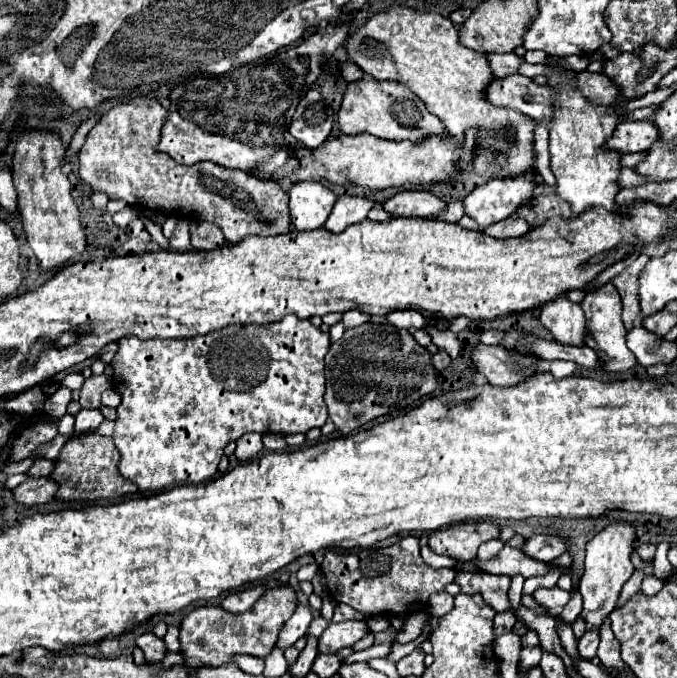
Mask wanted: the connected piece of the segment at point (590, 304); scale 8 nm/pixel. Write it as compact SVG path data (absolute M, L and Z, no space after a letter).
M606 283L604 287L586 293L580 305L582 305L582 311L586 313L586 345L598 353L604 365L604 371L614 371L614 373L630 371L636 365L636 359L634 359L634 353L626 347L626 329L620 317L622 305L620 305L620 297L614 291L614 287Z

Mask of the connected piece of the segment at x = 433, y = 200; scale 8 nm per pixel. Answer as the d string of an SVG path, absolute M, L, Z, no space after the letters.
M398 191L384 203L392 217L436 217L448 205L428 191Z

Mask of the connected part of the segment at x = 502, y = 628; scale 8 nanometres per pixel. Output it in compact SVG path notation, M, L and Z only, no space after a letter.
M506 611L501 614L497 614L494 618L494 634L495 637L499 637L505 633L511 632L512 628L514 627L517 619L512 614L513 611Z

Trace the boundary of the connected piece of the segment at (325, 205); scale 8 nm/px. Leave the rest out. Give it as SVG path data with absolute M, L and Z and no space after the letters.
M302 181L296 183L288 191L288 209L290 221L298 231L320 229L332 207L336 203L336 195L318 181Z

